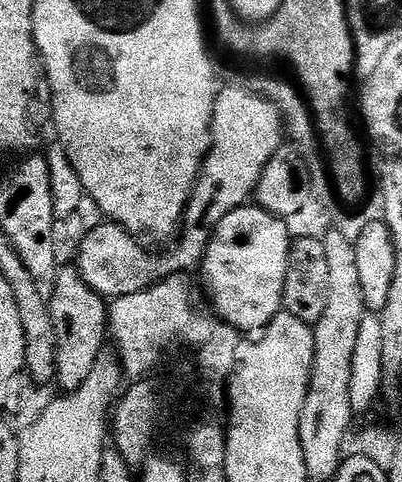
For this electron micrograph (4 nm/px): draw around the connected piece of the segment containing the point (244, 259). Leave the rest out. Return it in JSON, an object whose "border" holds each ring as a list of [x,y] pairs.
{"border":[[[246,204],[241,206],[235,212],[231,212],[227,216],[223,216],[221,223],[215,228],[213,238],[209,242],[209,247],[205,252],[205,257],[201,259],[201,265],[199,267],[199,282],[205,290],[209,293],[209,298],[213,301],[211,303],[212,309],[222,322],[227,325],[233,326],[234,331],[241,332],[241,330],[253,330],[249,332],[260,331],[261,327],[270,322],[275,315],[282,313],[283,310],[283,284],[285,283],[285,277],[287,276],[287,264],[289,263],[289,247],[291,245],[291,233],[287,227],[286,219],[279,218],[273,215],[271,212],[265,210],[258,204]]]}

